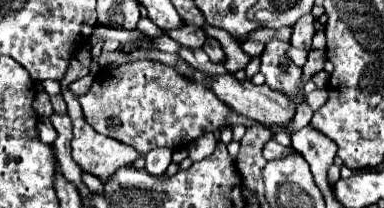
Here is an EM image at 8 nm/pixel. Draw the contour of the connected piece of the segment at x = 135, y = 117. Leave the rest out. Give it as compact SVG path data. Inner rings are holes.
M130 61L120 67L100 69L90 91L80 95L78 101L84 119L94 131L126 143L142 155L156 147L186 147L200 135L218 131L220 127L236 127L238 123L246 127L256 125L244 119L244 115L236 115L232 107L222 103L202 83L184 79L172 67L156 61Z

